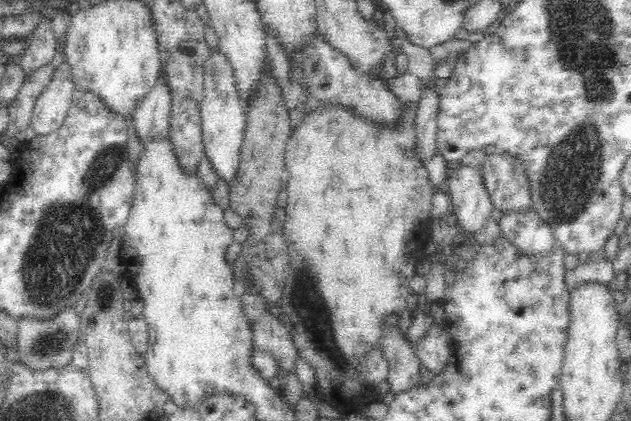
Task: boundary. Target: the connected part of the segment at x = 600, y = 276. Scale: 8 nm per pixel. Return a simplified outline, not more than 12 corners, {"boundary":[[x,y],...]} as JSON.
{"boundary":[[604,246],[568,271],[569,289],[585,281],[612,284],[615,273]]}

